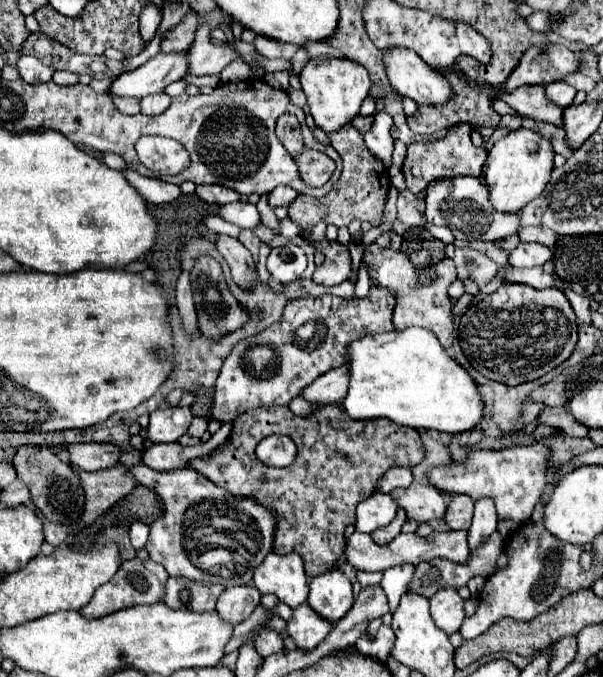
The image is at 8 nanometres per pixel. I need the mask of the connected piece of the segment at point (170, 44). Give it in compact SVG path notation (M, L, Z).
M190 10L160 42L162 52L181 52L188 50L194 42L194 32L198 26L198 16L194 10Z

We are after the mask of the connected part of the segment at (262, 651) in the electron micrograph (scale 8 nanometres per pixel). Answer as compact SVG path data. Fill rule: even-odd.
M260 630L254 638L254 648L262 658L268 658L270 654L276 654L280 648L284 648L282 638L276 630Z

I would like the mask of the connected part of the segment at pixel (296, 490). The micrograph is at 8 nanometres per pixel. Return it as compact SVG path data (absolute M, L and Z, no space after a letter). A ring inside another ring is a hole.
M318 404L316 412L308 418L300 418L292 414L290 408L276 408L276 406L272 408L262 406L262 408L248 410L240 418L234 420L232 432L222 446L218 446L210 454L192 458L188 464L190 468L206 476L210 482L214 482L216 486L226 488L230 494L252 496L262 506L276 510L276 530L274 530L272 552L274 554L298 552L304 560L306 576L314 578L334 568L336 558L344 552L344 544L346 544L344 530L356 520L356 504L362 502L364 498L370 498L382 474L390 466L396 466L396 464L412 468L422 458L424 458L424 446L422 446L418 430L408 428L408 426L398 426L388 418L354 420L348 416L342 404L326 404L326 406ZM270 434L286 434L294 440L298 448L296 460L286 470L272 470L270 466L262 464L254 454L254 448L258 446L258 442Z

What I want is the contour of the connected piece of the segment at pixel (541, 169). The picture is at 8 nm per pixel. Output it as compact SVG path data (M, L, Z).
M518 128L500 138L488 152L482 182L490 188L490 202L500 212L520 212L530 200L544 192L554 168L554 148L550 140L528 128Z

